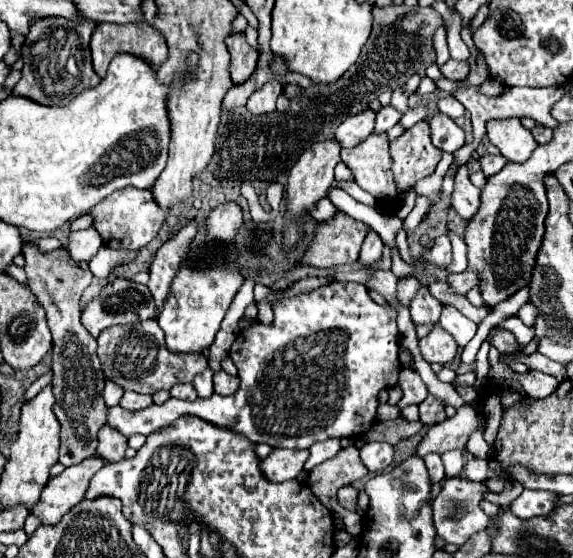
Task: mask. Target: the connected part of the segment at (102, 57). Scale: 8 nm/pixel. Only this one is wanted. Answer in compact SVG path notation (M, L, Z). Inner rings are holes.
M100 24L94 30L94 34L92 34L90 50L92 50L92 66L94 66L94 70L96 70L96 74L100 78L106 76L106 70L108 70L110 60L114 56L118 56L120 52L128 52L132 56L140 56L154 70L158 70L160 64L168 56L168 48L166 48L164 36L156 28L152 28L150 24Z

